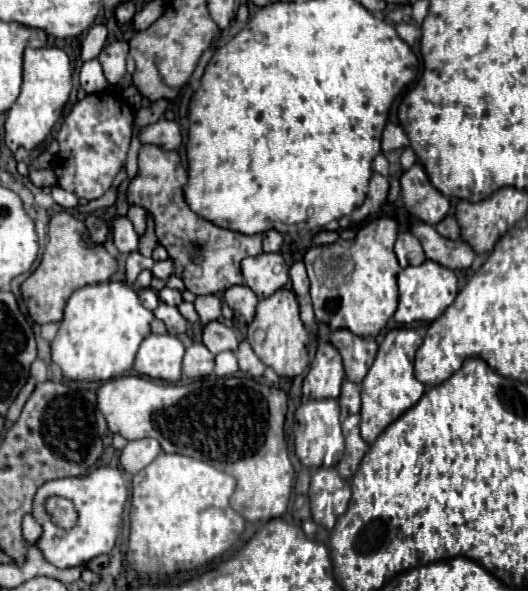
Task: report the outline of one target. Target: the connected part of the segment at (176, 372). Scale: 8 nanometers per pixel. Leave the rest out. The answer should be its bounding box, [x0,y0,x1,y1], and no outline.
[134,333,184,383]

